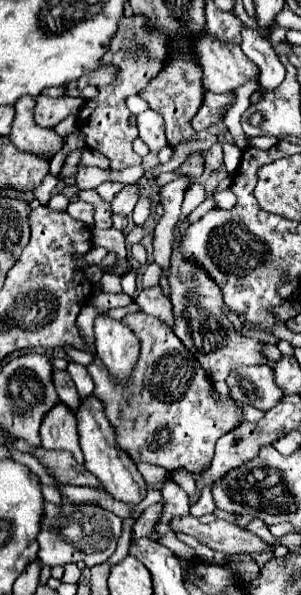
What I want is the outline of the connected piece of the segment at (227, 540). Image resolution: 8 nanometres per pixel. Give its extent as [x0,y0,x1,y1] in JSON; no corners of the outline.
[170,514,272,554]

